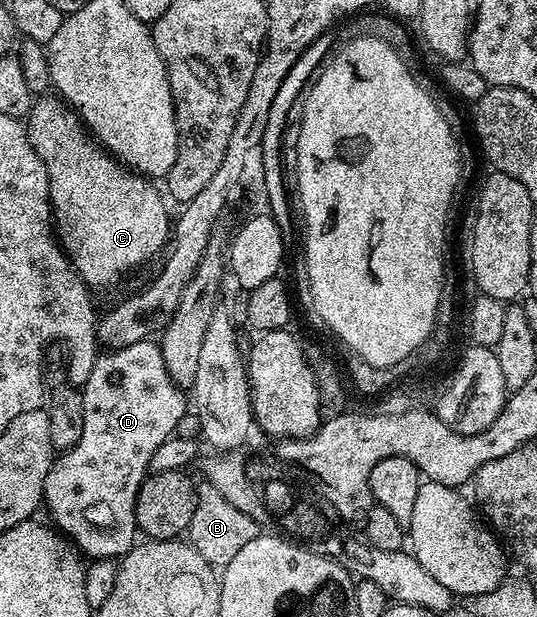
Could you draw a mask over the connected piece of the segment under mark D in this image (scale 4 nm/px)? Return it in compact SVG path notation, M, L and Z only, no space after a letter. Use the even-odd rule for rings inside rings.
M145 339L138 343L130 343L130 347L113 349L105 352L103 355L97 356L96 362L94 363L94 371L90 371L90 379L86 379L86 383L82 386L82 392L84 395L82 439L78 439L78 443L73 449L63 450L63 452L53 460L52 466L50 467L50 475L46 475L43 504L46 506L46 509L48 505L49 511L52 512L53 519L51 518L51 520L54 522L55 528L59 530L63 536L67 537L85 558L119 559L128 553L133 545L137 544L136 496L140 490L141 483L149 474L148 464L150 463L150 458L154 456L154 451L158 451L158 446L161 445L161 443L166 443L166 439L175 434L176 428L178 427L178 419L184 417L186 412L184 397L186 401L186 393L181 386L175 385L170 379L170 375L166 371L166 363L162 359L160 346L152 339Z

